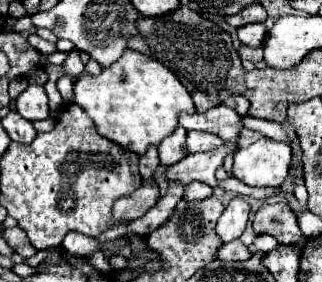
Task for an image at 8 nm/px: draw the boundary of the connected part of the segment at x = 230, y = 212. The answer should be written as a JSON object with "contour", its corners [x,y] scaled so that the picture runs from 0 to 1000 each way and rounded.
{"contour":[[[724,702],[711,716],[711,730],[699,738],[699,752],[686,759],[674,801],[668,801],[668,823],[674,837],[693,851],[693,865],[717,858],[717,851],[736,851],[761,801],[767,801],[767,773],[773,773],[773,723],[748,702]]]}

